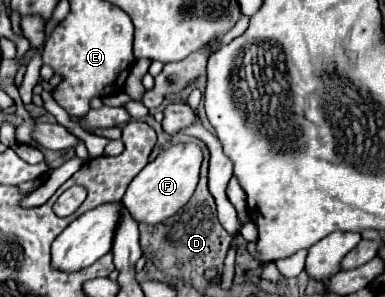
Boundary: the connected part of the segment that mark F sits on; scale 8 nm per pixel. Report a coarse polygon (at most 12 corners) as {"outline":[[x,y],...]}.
{"outline":[[196,143],[162,149],[122,203],[156,225],[192,197],[202,163]]}

